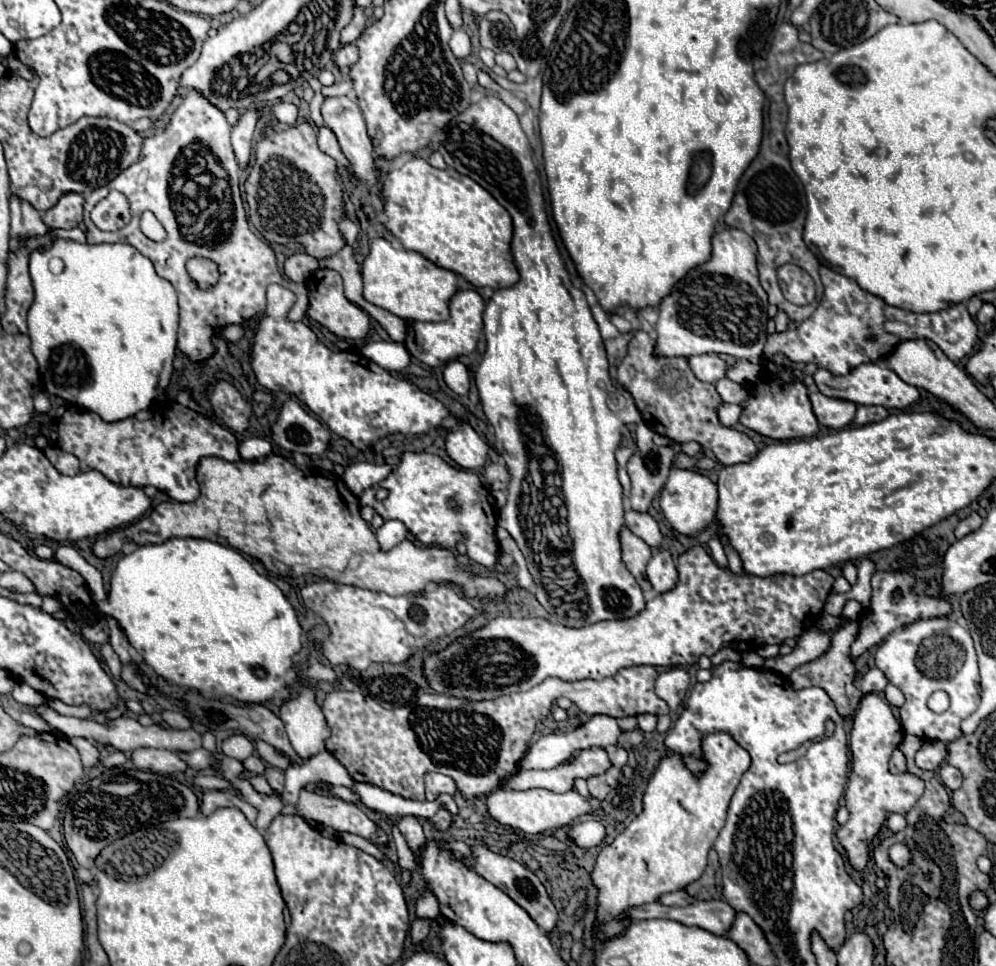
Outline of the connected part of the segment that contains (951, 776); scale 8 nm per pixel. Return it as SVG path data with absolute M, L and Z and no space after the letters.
M945 763L945 765L941 767L939 775L941 775L941 781L945 783L945 787L949 787L951 791L957 791L957 789L961 787L961 771L955 769L953 765Z

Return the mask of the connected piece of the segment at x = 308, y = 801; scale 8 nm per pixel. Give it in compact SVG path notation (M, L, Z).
M303 789L297 811L303 819L313 819L325 827L335 831L357 833L371 843L387 843L387 835L379 831L379 827L363 813L363 809L355 803L345 803L339 797L319 795Z

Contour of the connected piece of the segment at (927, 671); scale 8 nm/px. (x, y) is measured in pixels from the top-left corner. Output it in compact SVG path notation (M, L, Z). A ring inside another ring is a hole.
M939 617L929 621L915 621L903 629L893 631L875 651L875 667L885 673L891 685L899 687L905 695L905 705L899 709L899 719L905 733L917 735L919 739L937 739L951 743L959 739L961 721L969 717L979 703L979 671L973 639L967 629L959 627L951 619ZM915 659L917 673L911 673ZM935 691L945 691L951 699L951 707L937 715L929 711L927 699Z

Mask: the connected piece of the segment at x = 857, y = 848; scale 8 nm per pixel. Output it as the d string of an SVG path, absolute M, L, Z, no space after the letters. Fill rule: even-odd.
M875 693L865 695L859 703L859 711L855 713L853 731L849 737L849 749L853 755L851 775L845 789L845 807L849 809L849 821L841 825L837 831L837 839L845 849L849 865L855 871L863 871L867 867L869 843L879 833L887 815L907 813L923 795L925 783L917 775L909 771L893 775L887 767L891 751L901 743L901 739L903 739L903 729L893 717L891 705Z

